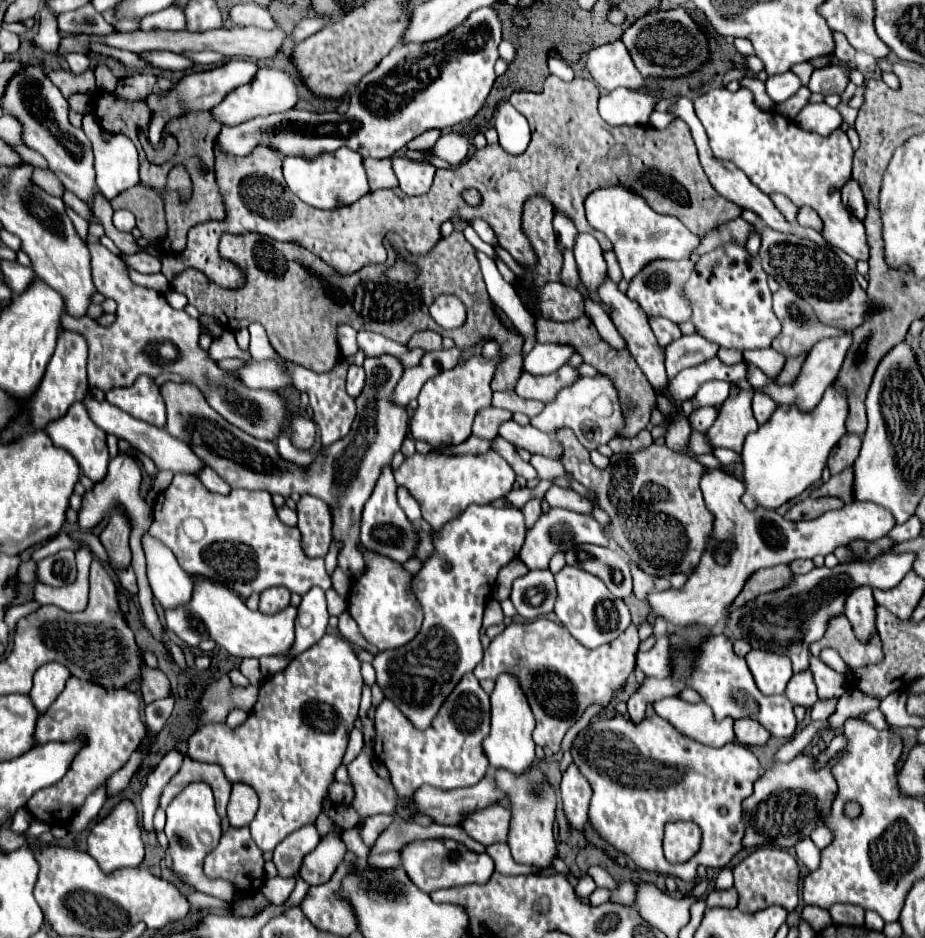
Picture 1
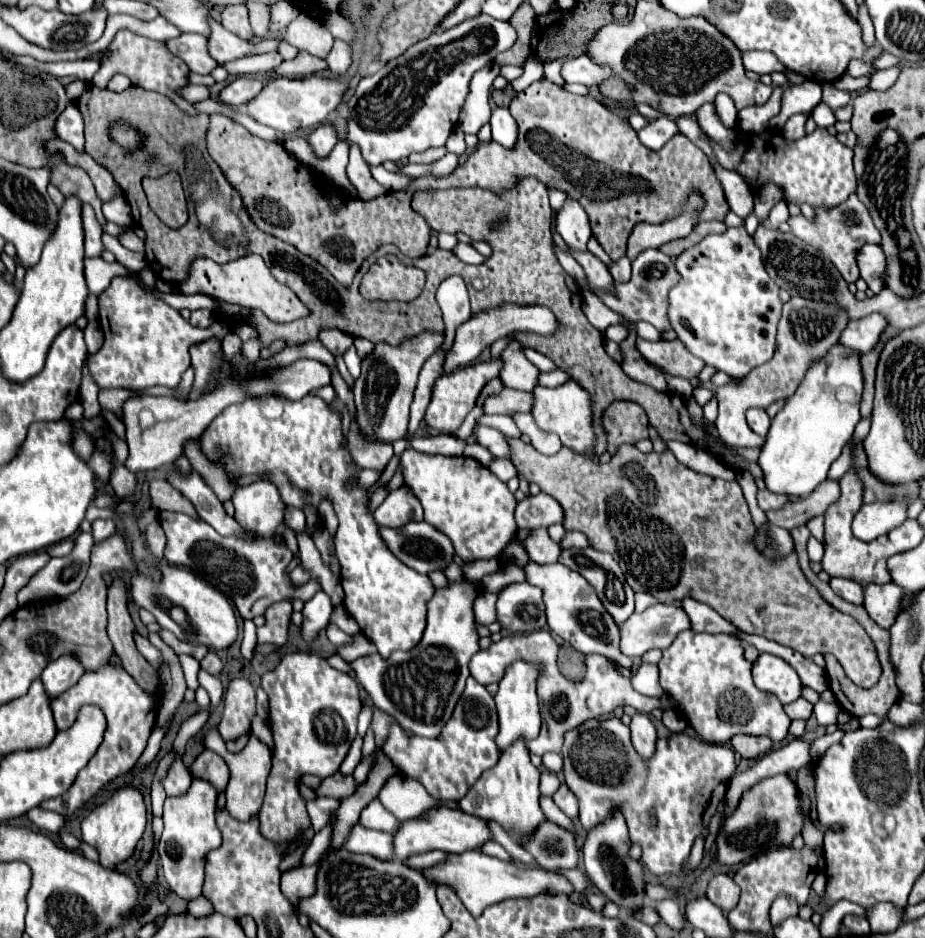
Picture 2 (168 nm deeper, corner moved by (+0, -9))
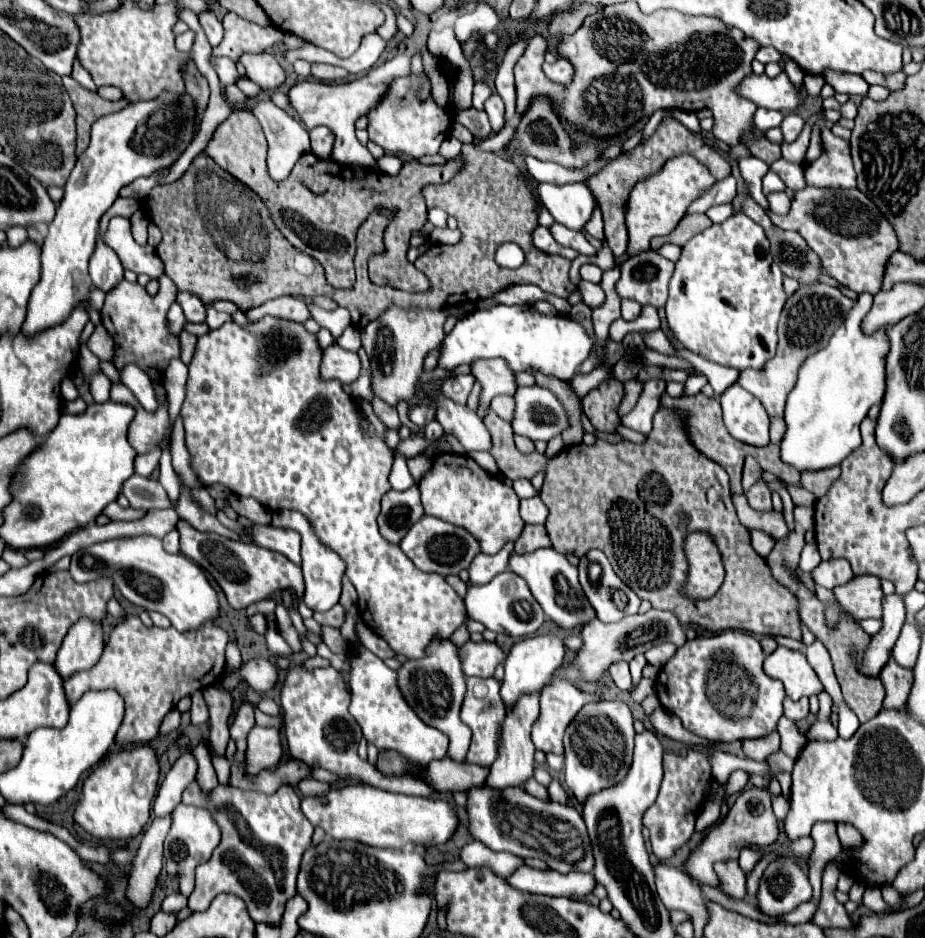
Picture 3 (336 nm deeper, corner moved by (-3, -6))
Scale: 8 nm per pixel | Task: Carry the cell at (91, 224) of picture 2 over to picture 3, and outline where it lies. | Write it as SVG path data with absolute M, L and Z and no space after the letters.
M99 238L95 252L89 260L89 274L93 280L93 286L101 288L103 292L109 292L121 278L123 278L123 266L117 260L115 252L107 248L107 244Z

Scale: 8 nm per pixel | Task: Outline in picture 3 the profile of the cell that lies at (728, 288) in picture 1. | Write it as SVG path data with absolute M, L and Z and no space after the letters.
M737 212L723 224L711 224L683 246L665 312L687 350L721 366L759 370L775 356L777 322L785 300L783 272L771 258L763 228L745 212Z

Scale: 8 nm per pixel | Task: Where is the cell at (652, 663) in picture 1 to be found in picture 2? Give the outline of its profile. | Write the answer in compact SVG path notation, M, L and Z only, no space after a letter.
M682 631L676 641L664 649L664 655L658 663L660 669L660 685L666 695L670 695L678 703L678 711L684 715L688 725L696 731L700 739L706 743L728 743L734 735L766 735L772 741L784 741L788 735L790 719L782 709L782 703L776 695L760 691L752 681L752 663L744 657L744 647L736 637L726 633L694 633Z

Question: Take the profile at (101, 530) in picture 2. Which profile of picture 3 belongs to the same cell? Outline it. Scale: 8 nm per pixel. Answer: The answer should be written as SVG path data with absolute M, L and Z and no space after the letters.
M111 502L103 514L111 520L111 522L117 522L117 520L137 520L141 518L145 512L143 510L133 510L133 508L121 508L117 502Z

